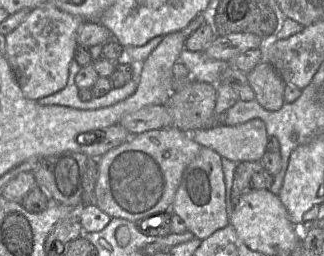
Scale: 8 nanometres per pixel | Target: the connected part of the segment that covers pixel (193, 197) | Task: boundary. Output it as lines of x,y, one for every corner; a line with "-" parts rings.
208,147
184,169
181,182
170,207
196,239
204,240
229,225
222,157

